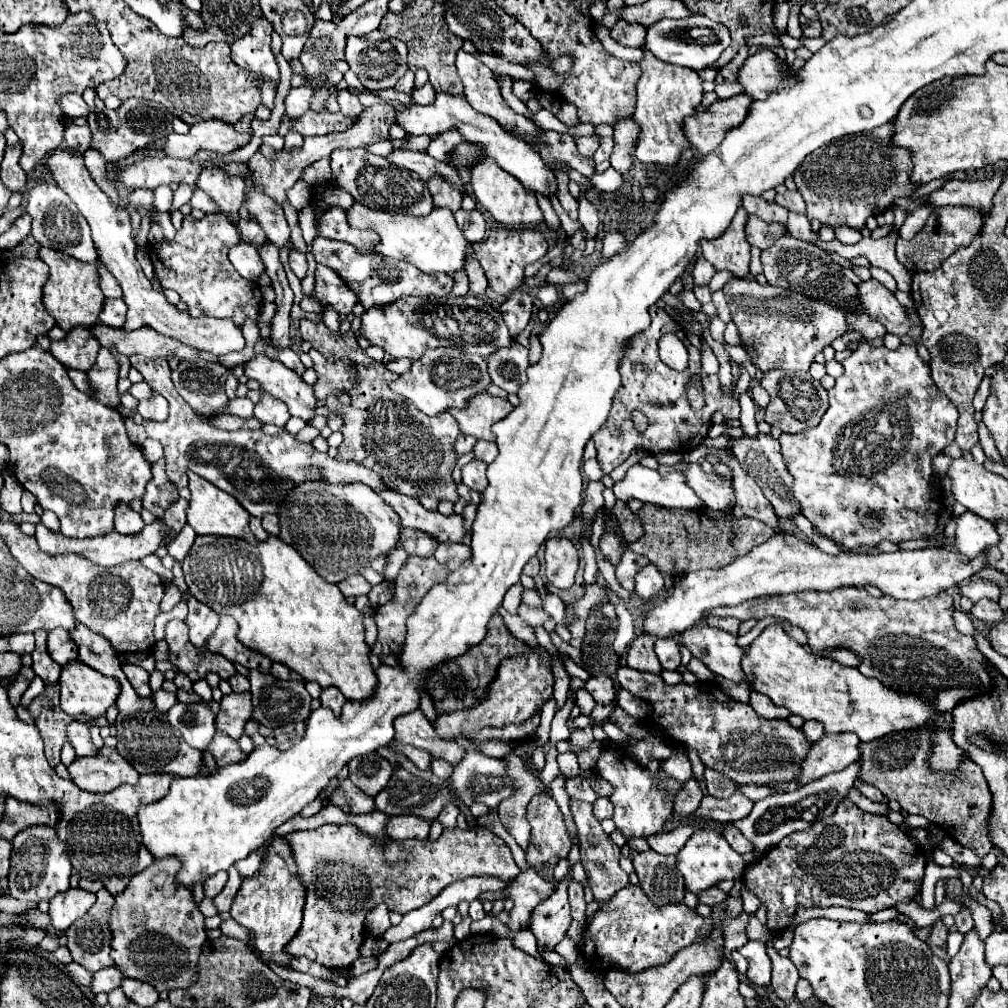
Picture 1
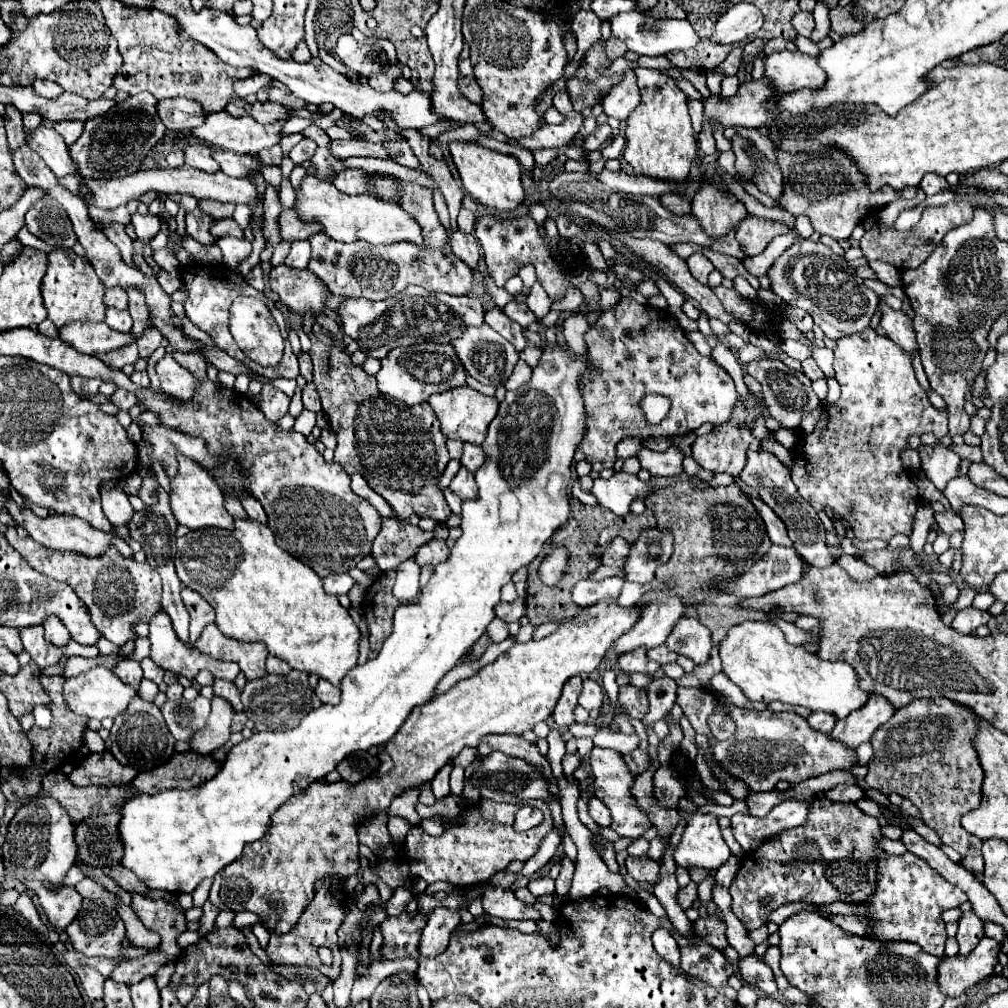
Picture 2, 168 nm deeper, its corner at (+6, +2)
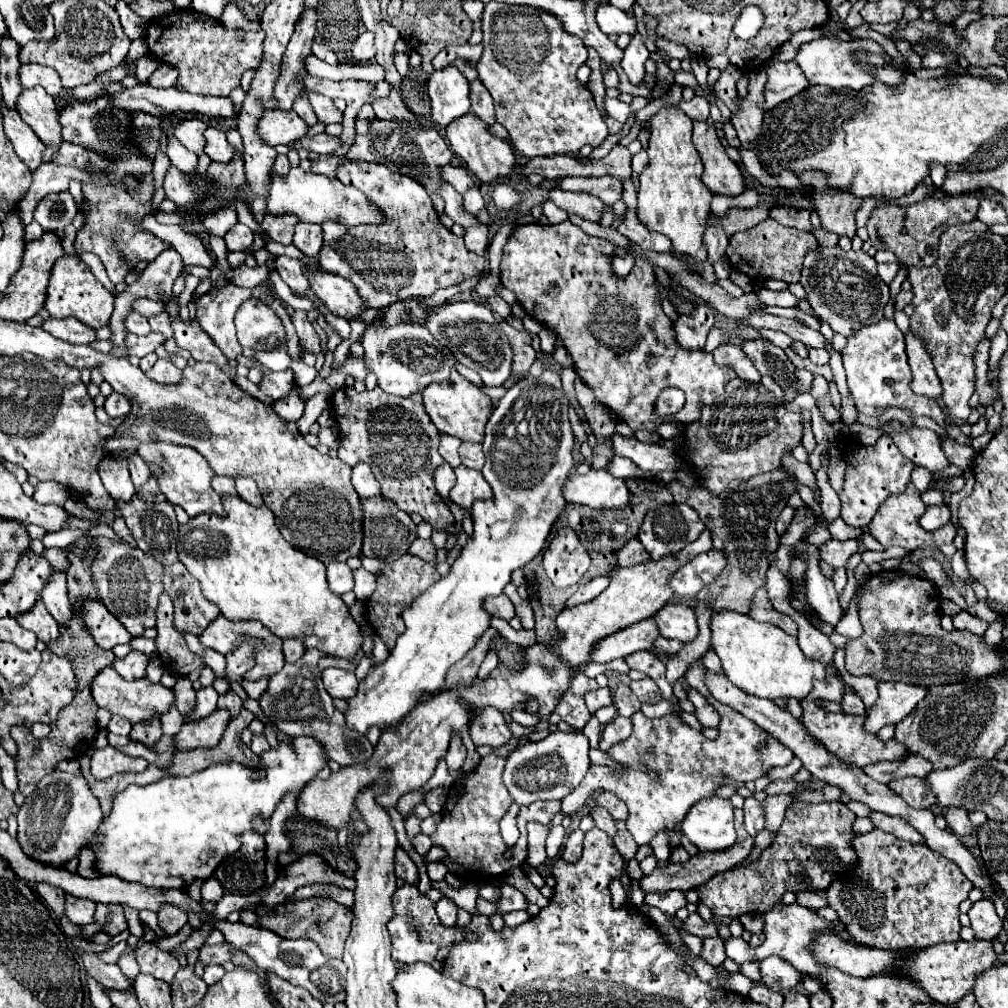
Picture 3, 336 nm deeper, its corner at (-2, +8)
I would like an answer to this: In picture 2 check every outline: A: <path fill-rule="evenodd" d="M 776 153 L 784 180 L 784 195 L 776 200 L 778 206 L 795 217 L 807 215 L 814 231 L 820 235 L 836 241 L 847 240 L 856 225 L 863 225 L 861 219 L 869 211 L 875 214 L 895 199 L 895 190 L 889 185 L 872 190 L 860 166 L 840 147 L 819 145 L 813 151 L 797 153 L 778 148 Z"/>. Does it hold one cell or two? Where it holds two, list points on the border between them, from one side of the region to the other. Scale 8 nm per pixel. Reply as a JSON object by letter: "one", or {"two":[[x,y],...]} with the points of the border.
{"A":"one"}

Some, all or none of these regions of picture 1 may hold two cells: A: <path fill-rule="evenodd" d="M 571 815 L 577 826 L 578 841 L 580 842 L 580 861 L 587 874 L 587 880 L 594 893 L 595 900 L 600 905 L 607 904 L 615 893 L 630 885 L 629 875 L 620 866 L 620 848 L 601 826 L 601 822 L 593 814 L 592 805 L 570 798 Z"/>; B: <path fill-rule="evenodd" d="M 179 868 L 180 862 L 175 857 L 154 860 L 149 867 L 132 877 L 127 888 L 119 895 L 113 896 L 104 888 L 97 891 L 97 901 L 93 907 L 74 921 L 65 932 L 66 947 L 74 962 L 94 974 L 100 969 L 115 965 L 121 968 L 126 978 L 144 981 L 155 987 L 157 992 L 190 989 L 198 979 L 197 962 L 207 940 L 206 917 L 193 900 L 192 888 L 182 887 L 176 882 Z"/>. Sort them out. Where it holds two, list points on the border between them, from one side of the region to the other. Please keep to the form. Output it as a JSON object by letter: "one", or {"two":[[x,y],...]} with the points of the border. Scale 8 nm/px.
{"A":"one","B":{"two":[[114,896],[108,925],[111,931],[110,956],[115,964]]}}

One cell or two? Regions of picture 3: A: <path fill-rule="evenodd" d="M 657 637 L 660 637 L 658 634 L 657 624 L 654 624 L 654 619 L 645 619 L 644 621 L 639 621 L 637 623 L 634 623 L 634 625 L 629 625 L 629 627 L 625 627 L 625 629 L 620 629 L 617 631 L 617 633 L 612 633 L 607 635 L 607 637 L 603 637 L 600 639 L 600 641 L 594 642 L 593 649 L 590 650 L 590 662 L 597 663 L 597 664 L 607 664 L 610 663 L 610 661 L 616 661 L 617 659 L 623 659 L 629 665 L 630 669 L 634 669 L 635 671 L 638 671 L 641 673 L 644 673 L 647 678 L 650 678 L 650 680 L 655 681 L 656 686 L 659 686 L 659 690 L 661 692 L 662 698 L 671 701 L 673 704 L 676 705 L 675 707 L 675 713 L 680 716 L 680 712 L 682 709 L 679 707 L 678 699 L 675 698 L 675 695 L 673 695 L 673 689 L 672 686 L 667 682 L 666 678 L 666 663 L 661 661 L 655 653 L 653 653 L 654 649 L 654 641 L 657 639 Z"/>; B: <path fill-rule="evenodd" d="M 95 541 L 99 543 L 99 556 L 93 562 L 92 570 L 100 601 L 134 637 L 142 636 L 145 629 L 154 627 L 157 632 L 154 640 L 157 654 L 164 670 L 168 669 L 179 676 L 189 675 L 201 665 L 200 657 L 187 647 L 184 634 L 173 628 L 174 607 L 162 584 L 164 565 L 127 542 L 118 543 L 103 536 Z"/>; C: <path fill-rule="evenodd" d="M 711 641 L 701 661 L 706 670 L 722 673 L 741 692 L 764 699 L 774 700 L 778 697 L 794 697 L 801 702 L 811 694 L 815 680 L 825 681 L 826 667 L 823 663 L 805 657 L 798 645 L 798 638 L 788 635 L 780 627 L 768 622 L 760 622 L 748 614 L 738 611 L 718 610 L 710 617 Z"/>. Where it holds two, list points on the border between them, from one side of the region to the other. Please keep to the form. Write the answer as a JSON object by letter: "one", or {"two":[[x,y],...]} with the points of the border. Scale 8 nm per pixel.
{"A":{"two":[[651,650],[636,650],[623,659]]},"B":{"two":[[163,589],[157,598],[155,627]]},"C":{"two":[[710,648],[718,656],[723,673]]}}

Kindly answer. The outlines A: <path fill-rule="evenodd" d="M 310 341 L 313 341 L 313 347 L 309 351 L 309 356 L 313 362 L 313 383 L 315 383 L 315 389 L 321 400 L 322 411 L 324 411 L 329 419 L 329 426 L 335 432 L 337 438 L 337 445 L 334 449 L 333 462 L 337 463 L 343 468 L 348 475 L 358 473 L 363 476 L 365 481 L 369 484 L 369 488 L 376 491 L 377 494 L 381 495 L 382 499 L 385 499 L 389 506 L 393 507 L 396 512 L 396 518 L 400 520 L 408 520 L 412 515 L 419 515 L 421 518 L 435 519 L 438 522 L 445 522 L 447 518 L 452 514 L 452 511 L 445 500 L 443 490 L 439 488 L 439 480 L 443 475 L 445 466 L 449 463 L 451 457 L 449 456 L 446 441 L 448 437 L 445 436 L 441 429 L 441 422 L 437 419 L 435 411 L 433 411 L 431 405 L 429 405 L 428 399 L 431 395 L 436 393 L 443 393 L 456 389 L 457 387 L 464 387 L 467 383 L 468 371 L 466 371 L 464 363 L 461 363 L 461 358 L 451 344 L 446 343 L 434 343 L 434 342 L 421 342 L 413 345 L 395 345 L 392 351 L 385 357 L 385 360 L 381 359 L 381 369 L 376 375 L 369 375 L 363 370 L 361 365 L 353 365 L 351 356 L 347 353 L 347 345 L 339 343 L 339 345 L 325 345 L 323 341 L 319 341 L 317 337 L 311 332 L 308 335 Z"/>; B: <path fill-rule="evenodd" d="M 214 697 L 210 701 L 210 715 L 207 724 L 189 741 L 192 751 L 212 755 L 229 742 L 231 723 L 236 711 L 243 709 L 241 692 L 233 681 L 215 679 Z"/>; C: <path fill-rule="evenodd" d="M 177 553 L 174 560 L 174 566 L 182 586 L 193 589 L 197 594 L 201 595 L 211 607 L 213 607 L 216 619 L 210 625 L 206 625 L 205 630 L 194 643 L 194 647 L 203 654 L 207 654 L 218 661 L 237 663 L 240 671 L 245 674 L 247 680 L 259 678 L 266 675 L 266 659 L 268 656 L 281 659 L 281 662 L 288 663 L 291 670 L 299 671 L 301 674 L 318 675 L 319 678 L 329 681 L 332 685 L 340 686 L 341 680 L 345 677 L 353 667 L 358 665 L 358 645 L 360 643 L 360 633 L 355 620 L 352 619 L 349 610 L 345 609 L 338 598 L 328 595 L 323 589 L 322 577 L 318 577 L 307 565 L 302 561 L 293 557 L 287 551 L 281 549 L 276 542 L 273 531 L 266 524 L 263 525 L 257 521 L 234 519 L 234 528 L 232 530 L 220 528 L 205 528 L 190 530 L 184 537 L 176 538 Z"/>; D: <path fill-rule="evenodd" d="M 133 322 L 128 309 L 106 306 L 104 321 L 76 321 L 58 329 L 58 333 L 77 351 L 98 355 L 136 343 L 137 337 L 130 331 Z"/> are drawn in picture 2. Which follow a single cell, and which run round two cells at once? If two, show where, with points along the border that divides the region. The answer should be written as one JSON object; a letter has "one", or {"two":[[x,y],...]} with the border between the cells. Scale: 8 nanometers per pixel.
{"A":{"two":[[375,375],[376,386],[383,394],[389,394],[410,405],[427,402]]},"B":{"two":[[215,695],[225,698],[236,710]]},"C":{"two":[[214,621],[226,636],[238,641],[258,641],[269,655]]},"D":{"two":[[103,321],[113,329],[129,331]]}}

